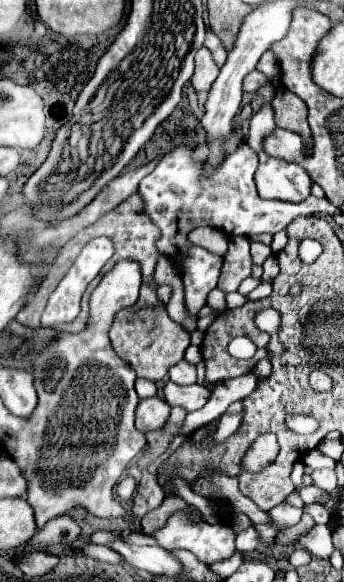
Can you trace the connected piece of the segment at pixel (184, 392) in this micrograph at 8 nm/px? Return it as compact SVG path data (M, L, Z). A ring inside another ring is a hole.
M169 380L163 388L163 394L165 394L165 400L171 408L181 406L181 408L185 408L185 412L195 412L205 406L205 402L211 396L211 390L201 384L181 386L181 384L175 384Z

